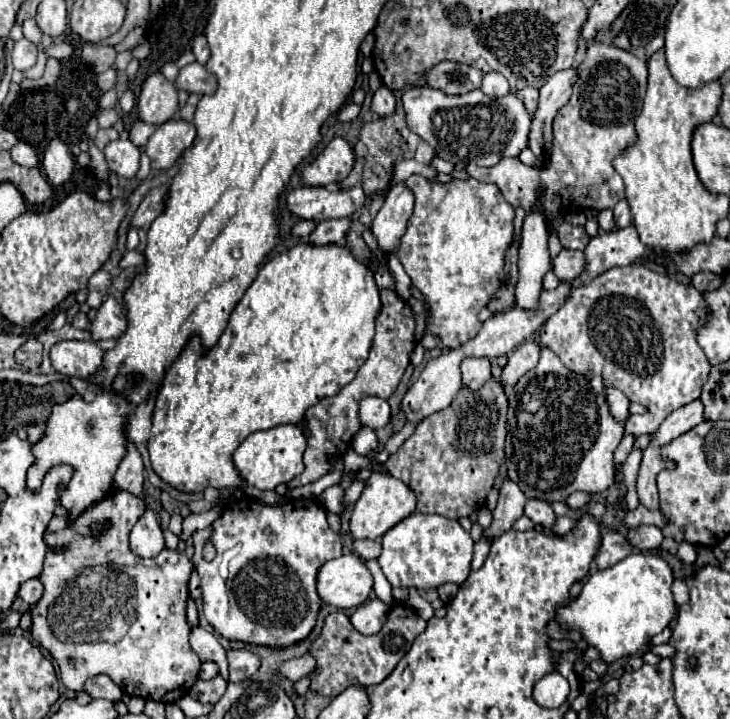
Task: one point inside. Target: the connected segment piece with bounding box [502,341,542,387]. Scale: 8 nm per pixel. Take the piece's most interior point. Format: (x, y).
(525, 357)

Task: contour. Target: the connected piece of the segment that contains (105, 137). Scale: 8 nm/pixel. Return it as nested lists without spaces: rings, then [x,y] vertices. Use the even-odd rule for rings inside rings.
[[[110,127],[110,129],[100,129],[98,131],[98,135],[94,137],[94,143],[100,147],[100,149],[104,149],[104,145],[108,145],[112,139],[118,139],[118,133]]]

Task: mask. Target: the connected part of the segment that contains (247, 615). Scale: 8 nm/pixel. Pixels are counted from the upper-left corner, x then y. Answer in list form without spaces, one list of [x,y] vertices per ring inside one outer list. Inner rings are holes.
[[[240,499],[192,539],[196,549],[192,563],[200,575],[204,617],[222,637],[288,647],[310,635],[322,605],[316,593],[318,567],[342,555],[340,535],[330,529],[318,503],[292,499],[286,505],[270,507]],[[206,541],[212,541],[216,549],[212,561],[202,559]]]

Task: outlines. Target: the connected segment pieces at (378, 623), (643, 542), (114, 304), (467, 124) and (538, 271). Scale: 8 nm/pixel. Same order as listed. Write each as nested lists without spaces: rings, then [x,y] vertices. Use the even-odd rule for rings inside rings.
[[[372,597],[372,599],[364,601],[364,605],[360,605],[350,615],[350,621],[352,621],[354,629],[360,631],[362,635],[376,635],[382,629],[386,617],[388,617],[388,607],[380,599]]]
[[[640,525],[640,527],[634,527],[634,529],[628,529],[628,543],[642,551],[642,553],[648,553],[648,551],[656,551],[664,539],[662,531],[654,525]]]
[[[106,297],[96,309],[96,317],[90,323],[90,335],[94,341],[100,339],[118,339],[126,331],[126,315],[120,301]]]
[[[408,87],[402,93],[402,105],[406,111],[408,129],[428,141],[436,149],[436,155],[450,163],[474,163],[480,167],[492,167],[504,157],[518,157],[520,151],[528,147],[530,115],[524,103],[514,93],[508,93],[506,97],[488,97],[480,89],[474,89],[472,93],[452,97],[430,87]]]
[[[540,211],[528,213],[524,219],[518,269],[520,279],[516,283],[516,305],[524,309],[536,309],[542,289],[542,277],[550,269],[548,223]]]

